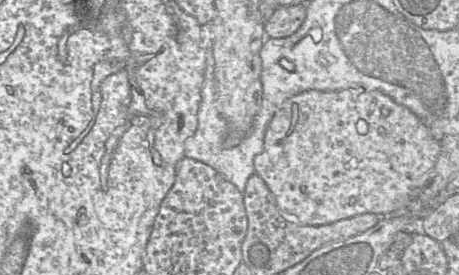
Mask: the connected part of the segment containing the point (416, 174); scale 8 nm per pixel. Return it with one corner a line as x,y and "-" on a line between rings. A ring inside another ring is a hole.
351,88
325,92
310,90
287,99
268,124
264,137
264,150
254,159
255,174
260,176
273,194
281,214
294,223
306,226
321,226
348,219
364,213
387,216
404,206
419,193
426,176
434,168
440,153
440,141
436,140
425,124
407,107
396,103
388,95
378,90

